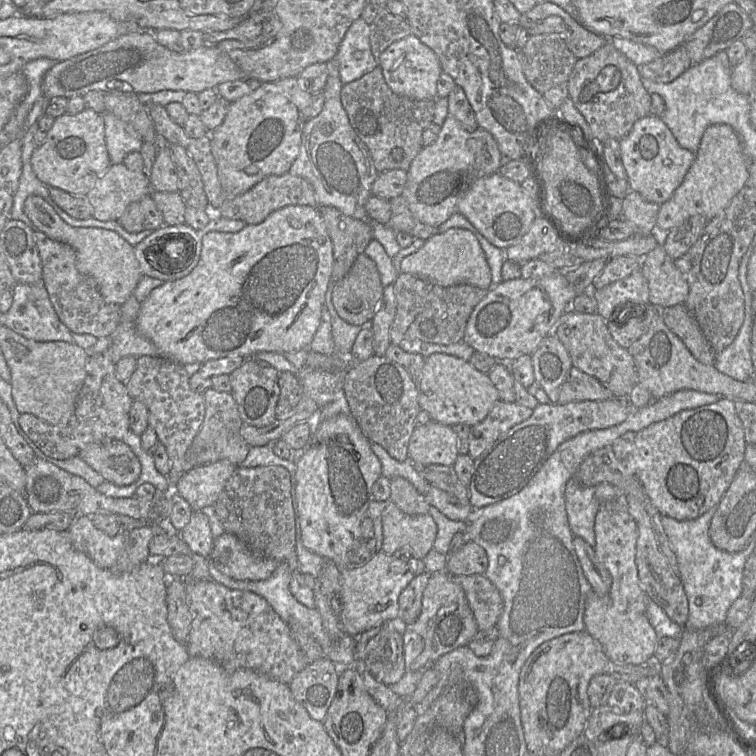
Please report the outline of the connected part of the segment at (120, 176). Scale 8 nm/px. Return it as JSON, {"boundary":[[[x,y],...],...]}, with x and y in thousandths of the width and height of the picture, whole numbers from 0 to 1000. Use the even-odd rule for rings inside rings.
{"boundary":[[[161,216],[148,217],[114,261],[123,274],[123,288],[156,292],[173,269],[200,255],[197,234],[171,225]]]}

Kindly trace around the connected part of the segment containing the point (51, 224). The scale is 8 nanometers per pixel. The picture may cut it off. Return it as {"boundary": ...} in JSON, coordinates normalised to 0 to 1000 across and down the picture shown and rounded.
{"boundary":[[[41,258],[33,265],[32,280],[40,290],[42,302],[98,329],[102,357],[124,369],[140,399],[160,403],[176,389],[189,362],[179,337],[179,328],[156,308],[136,302],[95,300],[82,291],[70,272],[49,258]]]}

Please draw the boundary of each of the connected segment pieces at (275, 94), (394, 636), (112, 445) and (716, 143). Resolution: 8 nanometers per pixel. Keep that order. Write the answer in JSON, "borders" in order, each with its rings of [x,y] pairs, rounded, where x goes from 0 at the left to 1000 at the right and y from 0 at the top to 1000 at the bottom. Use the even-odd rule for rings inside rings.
{"borders":[[[[384,102],[339,111],[332,123],[306,138],[296,161],[278,175],[279,196],[298,263],[327,254],[351,234],[382,228],[397,201],[401,172],[409,160],[411,135],[413,126],[401,118],[396,103]]],[[[526,823],[485,833],[475,840],[470,854],[472,884],[487,889],[505,905],[519,906],[536,890],[533,835]]],[[[163,582],[122,586],[110,591],[103,604],[128,623],[142,638],[171,642],[187,626],[187,612]]],[[[962,164],[938,167],[929,180],[918,214],[903,241],[890,259],[873,271],[869,302],[874,307],[885,307],[918,284],[930,284],[938,291],[947,287],[987,245],[989,235],[988,212],[975,176]]]]}

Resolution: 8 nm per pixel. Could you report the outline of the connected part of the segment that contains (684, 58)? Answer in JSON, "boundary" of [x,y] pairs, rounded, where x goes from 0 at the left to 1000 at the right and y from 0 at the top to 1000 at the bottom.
{"boundary":[[[899,61],[853,86],[843,87],[848,103],[886,110],[914,89],[909,66]]]}

